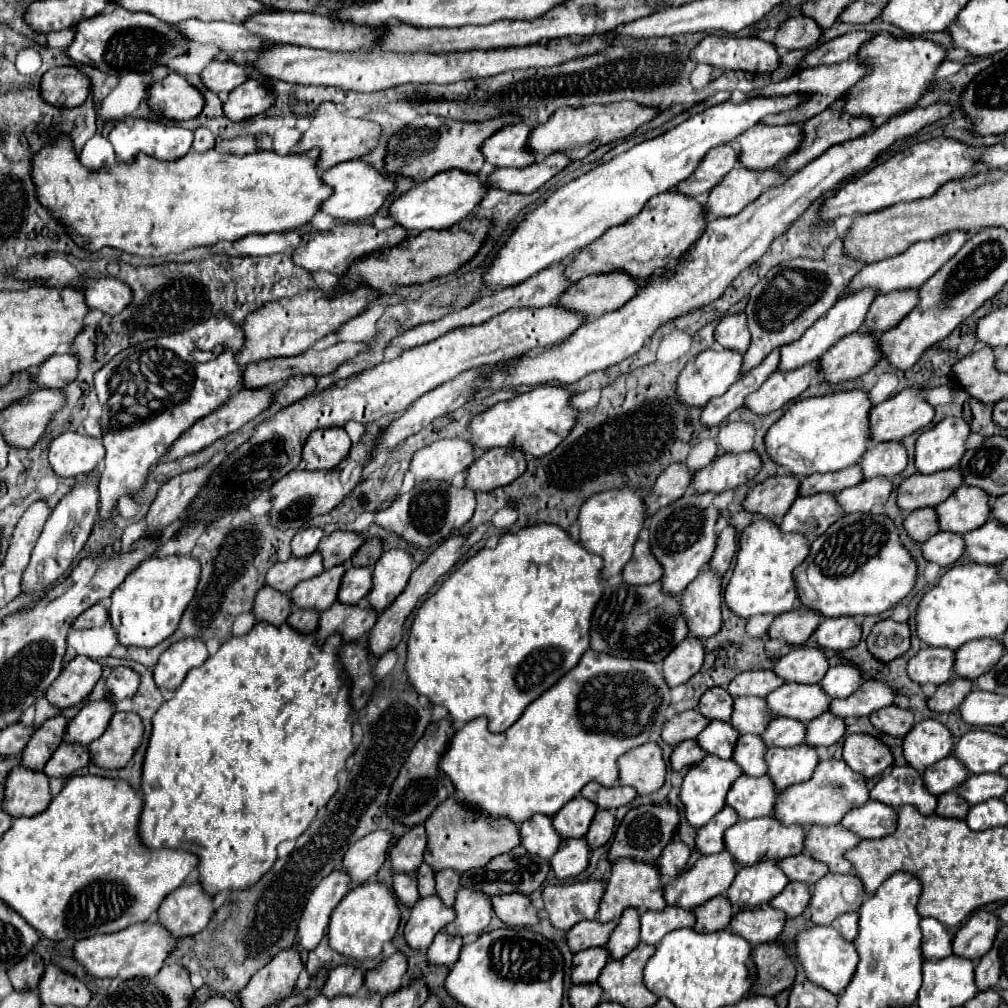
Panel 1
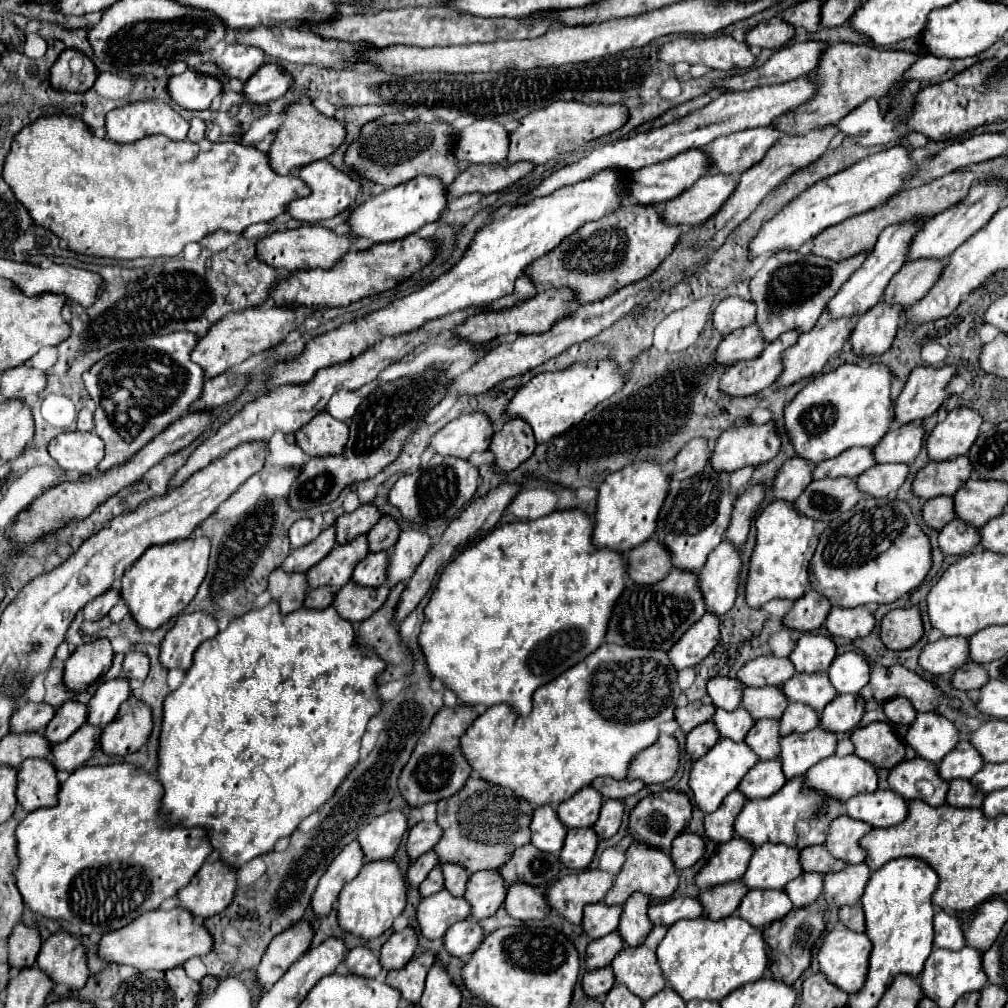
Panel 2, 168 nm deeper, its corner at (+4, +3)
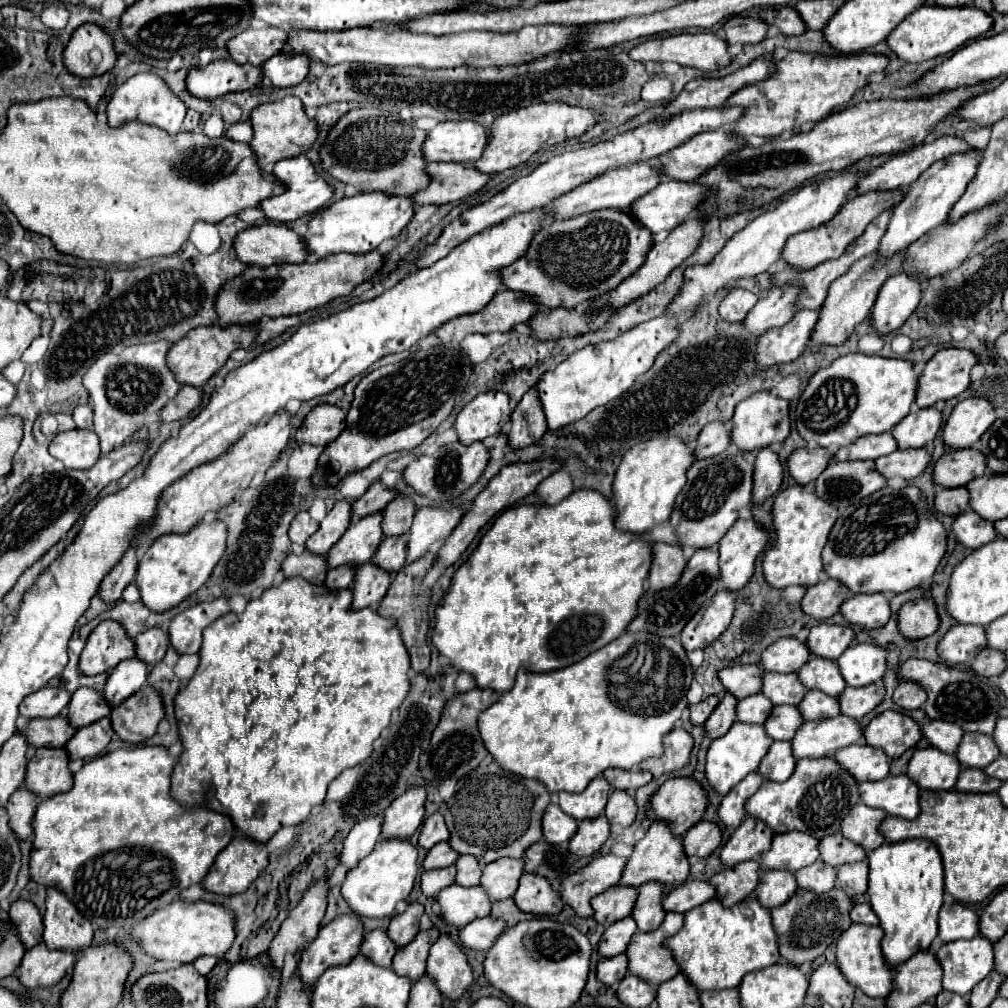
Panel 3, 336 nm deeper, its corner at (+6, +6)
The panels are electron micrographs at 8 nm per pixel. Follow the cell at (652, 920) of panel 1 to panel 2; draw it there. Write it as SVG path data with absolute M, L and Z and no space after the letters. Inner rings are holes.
M674 897L662 903L656 903L648 909L648 915L654 925L672 925L678 919L694 919L702 915L702 903L696 897Z

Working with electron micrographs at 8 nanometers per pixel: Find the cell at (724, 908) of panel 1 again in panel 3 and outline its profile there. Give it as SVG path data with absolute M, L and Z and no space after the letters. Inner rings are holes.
M750 860L734 868L724 868L710 878L710 884L716 888L716 900L720 900L722 906L734 906L750 896L758 884L758 862Z

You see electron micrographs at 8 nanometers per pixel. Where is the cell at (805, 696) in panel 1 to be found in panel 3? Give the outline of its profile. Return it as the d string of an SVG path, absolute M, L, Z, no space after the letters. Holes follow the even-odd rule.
M810 658L796 674L802 686L806 686L808 690L826 692L828 696L838 696L846 688L836 662L826 658Z

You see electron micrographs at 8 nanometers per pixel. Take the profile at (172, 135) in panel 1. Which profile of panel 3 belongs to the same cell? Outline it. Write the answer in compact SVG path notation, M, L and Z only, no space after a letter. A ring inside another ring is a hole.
M136 74L130 80L126 80L120 88L114 90L108 108L108 124L112 128L118 128L126 122L142 122L142 124L150 124L150 126L158 126L162 130L166 130L168 134L178 134L182 120L186 116L186 108L184 104L172 94L172 90L166 86L166 82L156 76L156 74Z

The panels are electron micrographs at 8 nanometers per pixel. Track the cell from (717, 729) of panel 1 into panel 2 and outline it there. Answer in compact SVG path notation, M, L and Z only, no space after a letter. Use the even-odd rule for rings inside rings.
M738 707L736 711L716 709L716 715L712 721L716 723L720 737L728 737L728 739L736 739L736 741L744 741L746 733L756 723L756 719L744 707Z

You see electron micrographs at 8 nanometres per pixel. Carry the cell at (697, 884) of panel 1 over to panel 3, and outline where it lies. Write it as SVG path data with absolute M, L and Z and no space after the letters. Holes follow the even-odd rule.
M746 818L722 846L720 852L722 866L732 868L740 862L758 858L760 852L766 852L766 848L770 848L772 836L774 832L766 824Z

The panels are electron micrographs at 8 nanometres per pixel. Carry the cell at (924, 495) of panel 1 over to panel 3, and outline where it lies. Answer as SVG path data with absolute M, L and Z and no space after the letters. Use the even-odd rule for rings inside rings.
M964 448L942 454L942 458L934 464L932 480L944 488L958 488L982 474L986 474L986 458L976 448Z

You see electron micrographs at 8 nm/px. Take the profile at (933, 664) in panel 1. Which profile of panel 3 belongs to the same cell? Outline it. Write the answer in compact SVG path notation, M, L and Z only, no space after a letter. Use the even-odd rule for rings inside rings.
M954 624L938 642L938 656L948 664L966 664L986 648L986 634L982 626Z

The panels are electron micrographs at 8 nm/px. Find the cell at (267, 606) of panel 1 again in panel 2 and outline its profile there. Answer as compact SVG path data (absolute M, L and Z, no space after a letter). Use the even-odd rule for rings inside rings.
M278 567L270 575L268 591L272 593L272 599L280 603L282 613L290 613L304 605L310 587L306 573L286 573L284 569Z

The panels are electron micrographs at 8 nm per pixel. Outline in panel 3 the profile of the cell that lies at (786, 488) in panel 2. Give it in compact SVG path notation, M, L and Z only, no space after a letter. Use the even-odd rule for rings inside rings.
M800 448L788 458L788 472L796 484L806 486L820 476L830 460L832 454L826 448Z

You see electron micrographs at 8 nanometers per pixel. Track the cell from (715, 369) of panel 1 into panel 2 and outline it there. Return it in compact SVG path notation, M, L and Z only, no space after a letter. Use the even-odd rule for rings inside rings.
M752 323L726 335L716 351L716 359L720 359L720 363L732 365L742 359L754 359L764 351L764 347L766 347L766 341L762 337L760 325Z

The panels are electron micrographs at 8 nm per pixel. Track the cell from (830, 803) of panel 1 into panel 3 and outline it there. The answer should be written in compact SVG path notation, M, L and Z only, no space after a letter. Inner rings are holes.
M866 744L840 748L832 754L832 758L838 760L838 764L842 764L842 768L846 768L846 772L850 772L858 782L882 780L888 776L890 758L882 750L876 750Z

